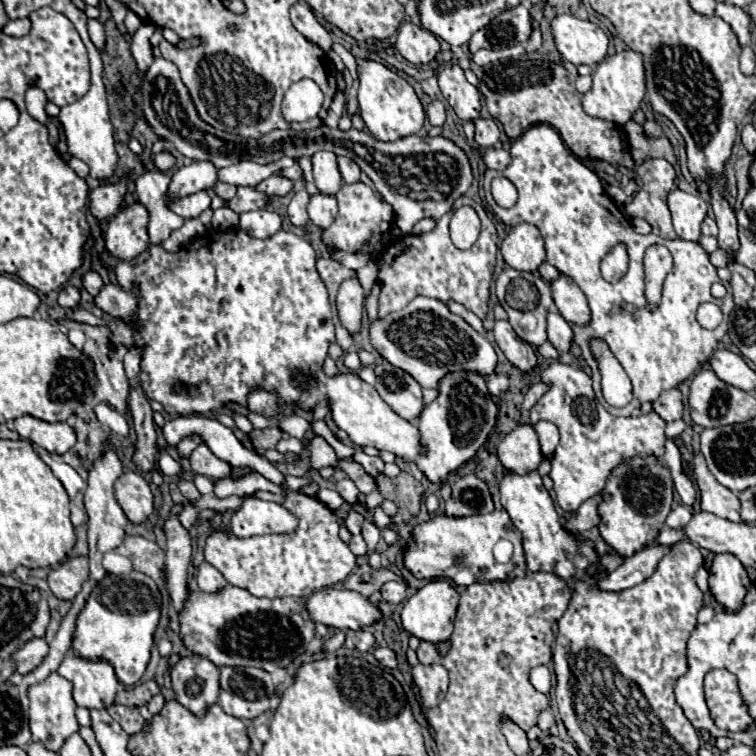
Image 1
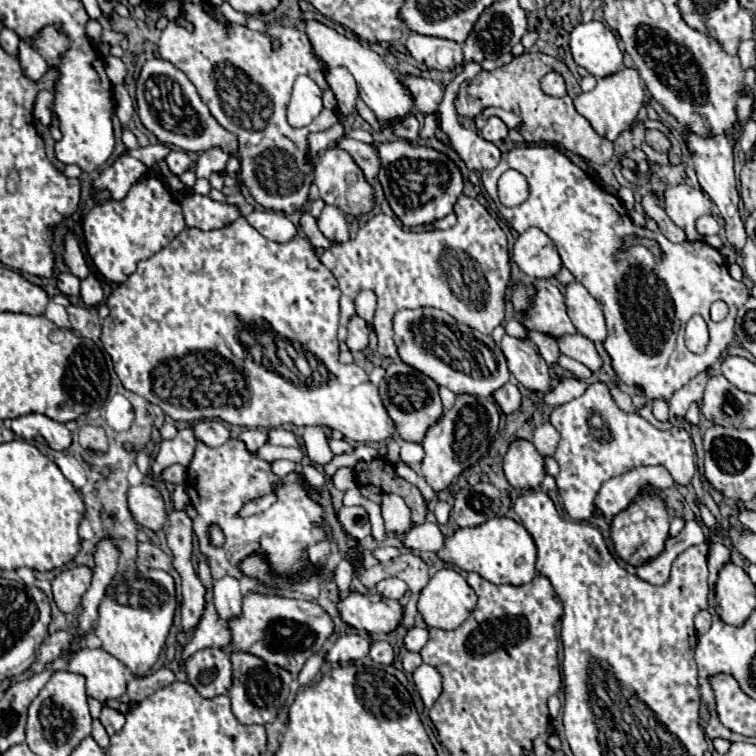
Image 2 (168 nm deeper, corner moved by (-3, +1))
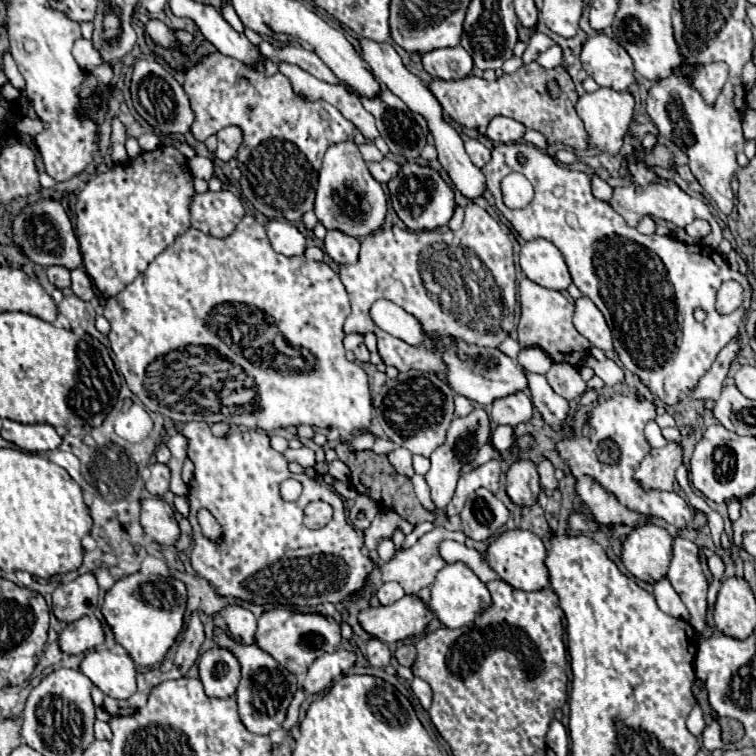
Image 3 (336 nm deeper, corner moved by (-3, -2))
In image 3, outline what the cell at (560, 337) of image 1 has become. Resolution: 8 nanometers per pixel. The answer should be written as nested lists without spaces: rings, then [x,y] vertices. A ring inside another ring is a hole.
[[[587,356],[583,360],[583,366],[591,366],[595,370],[595,374],[607,384],[607,386],[615,386],[615,384],[621,384],[623,382],[623,368],[617,366],[613,360],[595,360],[593,356]]]

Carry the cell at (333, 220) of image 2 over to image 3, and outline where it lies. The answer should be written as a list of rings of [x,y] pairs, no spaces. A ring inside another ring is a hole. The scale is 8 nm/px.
[[[331,230],[325,236],[325,252],[335,264],[355,264],[359,256],[359,240],[339,234],[339,230]]]

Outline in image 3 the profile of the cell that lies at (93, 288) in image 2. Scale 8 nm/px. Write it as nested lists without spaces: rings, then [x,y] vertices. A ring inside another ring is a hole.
[[[83,268],[71,270],[71,290],[73,290],[73,294],[77,294],[79,298],[83,298],[83,300],[87,300],[87,302],[95,296],[91,278],[87,276],[87,272],[85,272]]]

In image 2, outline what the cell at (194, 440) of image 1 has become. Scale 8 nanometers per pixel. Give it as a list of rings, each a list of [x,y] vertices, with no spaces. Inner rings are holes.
[[[203,419],[203,421],[197,421],[193,425],[193,431],[195,431],[195,437],[205,443],[207,447],[219,447],[223,445],[227,439],[229,439],[229,433],[227,433],[227,427],[223,427],[219,421],[215,419]]]

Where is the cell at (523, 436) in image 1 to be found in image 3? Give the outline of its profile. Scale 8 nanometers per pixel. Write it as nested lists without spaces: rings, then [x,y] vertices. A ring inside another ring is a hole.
[[[529,460],[513,462],[505,476],[505,490],[511,502],[521,508],[537,504],[541,486],[539,486],[539,474],[535,470],[535,464]]]

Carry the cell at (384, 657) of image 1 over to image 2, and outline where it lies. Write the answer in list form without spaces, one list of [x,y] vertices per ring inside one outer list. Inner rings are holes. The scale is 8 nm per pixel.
[[[373,641],[371,645],[371,651],[369,651],[369,657],[375,661],[375,663],[383,663],[383,665],[389,665],[393,663],[393,647],[387,643],[387,641]]]

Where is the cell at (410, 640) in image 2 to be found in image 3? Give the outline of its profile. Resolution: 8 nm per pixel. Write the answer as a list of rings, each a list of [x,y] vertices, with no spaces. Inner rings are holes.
[[[405,642],[405,644],[401,644],[401,646],[395,650],[397,662],[399,662],[401,666],[407,666],[407,668],[411,668],[411,664],[415,662],[415,656],[417,656],[417,652],[415,652],[415,646],[413,646],[411,642]]]

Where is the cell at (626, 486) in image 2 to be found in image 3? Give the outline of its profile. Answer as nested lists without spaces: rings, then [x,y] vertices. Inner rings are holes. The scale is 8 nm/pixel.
[[[669,442],[665,448],[651,450],[647,458],[641,462],[635,478],[643,484],[643,488],[659,488],[659,490],[673,490],[675,484],[675,470],[681,466],[683,460],[683,446],[677,442]]]

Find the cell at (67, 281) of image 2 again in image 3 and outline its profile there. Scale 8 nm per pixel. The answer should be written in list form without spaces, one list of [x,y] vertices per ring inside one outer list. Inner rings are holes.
[[[49,266],[47,268],[47,278],[51,284],[55,284],[59,290],[67,290],[71,286],[69,270],[65,266]]]

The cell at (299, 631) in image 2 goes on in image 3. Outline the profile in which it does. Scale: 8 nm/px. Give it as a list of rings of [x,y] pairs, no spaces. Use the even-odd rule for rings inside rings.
[[[275,608],[259,618],[255,644],[261,650],[269,652],[283,668],[291,670],[295,676],[301,676],[307,672],[315,658],[323,656],[325,652],[337,650],[337,646],[341,644],[341,628],[333,618],[323,614],[301,614],[295,610]]]

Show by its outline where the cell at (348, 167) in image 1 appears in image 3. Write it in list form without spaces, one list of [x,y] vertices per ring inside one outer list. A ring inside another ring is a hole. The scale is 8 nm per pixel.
[[[383,158],[381,162],[371,162],[369,164],[369,172],[381,184],[387,184],[391,178],[395,178],[399,174],[399,170],[401,170],[401,166],[397,162],[393,162],[393,160],[387,160],[387,158]]]

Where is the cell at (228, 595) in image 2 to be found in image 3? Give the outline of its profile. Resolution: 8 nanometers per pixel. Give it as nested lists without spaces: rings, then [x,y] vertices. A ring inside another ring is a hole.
[[[227,606],[221,612],[223,620],[227,622],[235,642],[239,644],[255,644],[255,630],[257,630],[257,618],[243,606]]]

